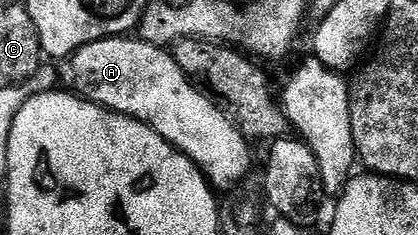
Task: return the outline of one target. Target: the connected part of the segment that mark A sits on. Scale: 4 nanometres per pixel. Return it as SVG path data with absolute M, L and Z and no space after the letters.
M134 38L92 42L74 53L68 60L69 87L102 108L131 116L156 130L203 172L211 188L236 187L250 170L251 141L199 85L186 77L165 47L141 38L130 39Z

